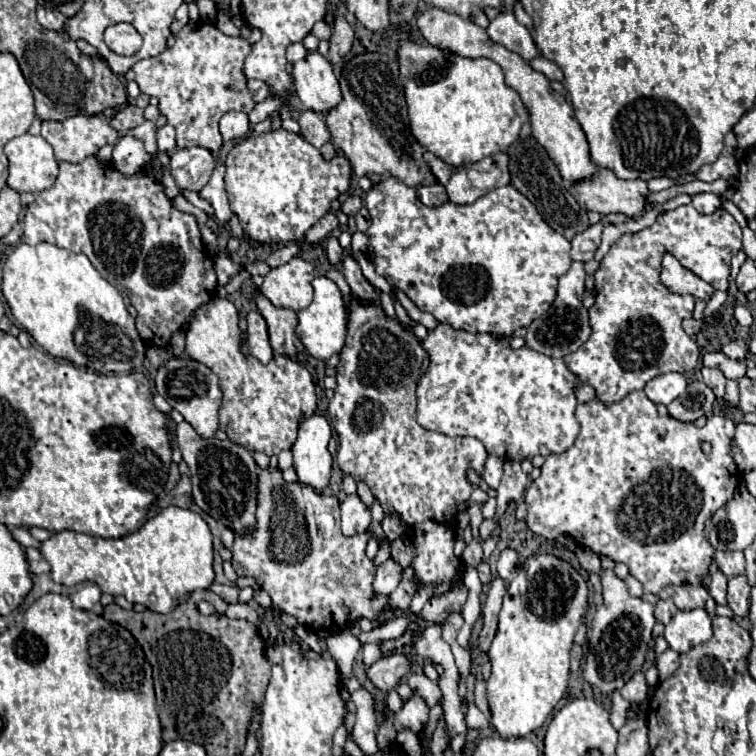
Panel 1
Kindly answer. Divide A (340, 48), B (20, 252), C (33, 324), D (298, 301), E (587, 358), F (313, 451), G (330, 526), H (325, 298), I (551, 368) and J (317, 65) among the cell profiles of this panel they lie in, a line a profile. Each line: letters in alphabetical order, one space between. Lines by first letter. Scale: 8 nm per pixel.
A
B C
D
E
F
G
H
I
J

